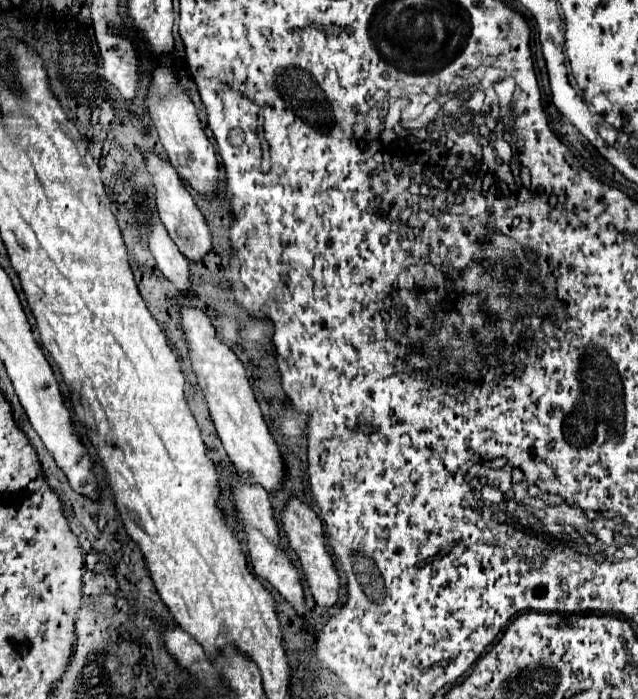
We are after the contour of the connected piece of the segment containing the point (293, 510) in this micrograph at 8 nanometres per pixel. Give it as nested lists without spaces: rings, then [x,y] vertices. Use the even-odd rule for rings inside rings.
[[[291,498],[287,502],[285,512],[283,512],[283,530],[285,530],[285,536],[287,536],[289,544],[291,544],[291,548],[299,554],[299,562],[301,562],[303,574],[307,578],[307,584],[311,588],[311,594],[313,594],[317,606],[321,606],[321,608],[335,606],[335,602],[339,600],[341,582],[339,582],[339,574],[337,574],[335,562],[333,562],[333,558],[331,558],[331,554],[327,550],[323,524],[317,518],[317,514],[309,506],[305,506],[301,500]]]

